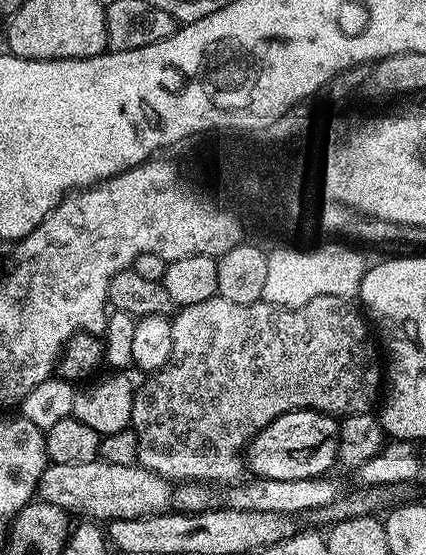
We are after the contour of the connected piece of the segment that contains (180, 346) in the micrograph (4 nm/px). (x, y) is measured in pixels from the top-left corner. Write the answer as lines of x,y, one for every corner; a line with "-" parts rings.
328,294
316,296
316,300
308,300
308,304
295,310
285,310
282,306
274,306
265,300
252,304
232,304
232,300
224,300
217,296
204,300
201,304
181,307
172,318
170,359
159,370
153,371
147,377
150,379
143,386
141,383
134,391
130,426
138,435
137,465
156,472
162,478
169,478
175,484
183,482
234,484
243,477
244,458
242,453
247,449
250,439
258,435
268,424
272,424
272,420
293,410
319,410
322,414
331,416
371,413
379,401
380,391
384,386
384,366
380,358
378,362
378,350
374,347
373,340
370,339
370,330
366,327
367,319
360,313
357,305
355,305
356,307
350,305
354,304
340,296

